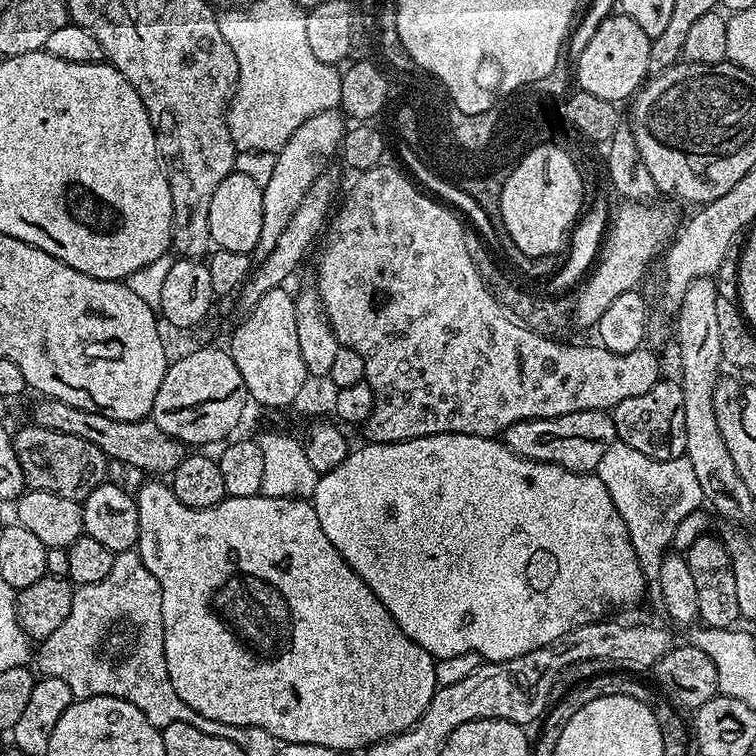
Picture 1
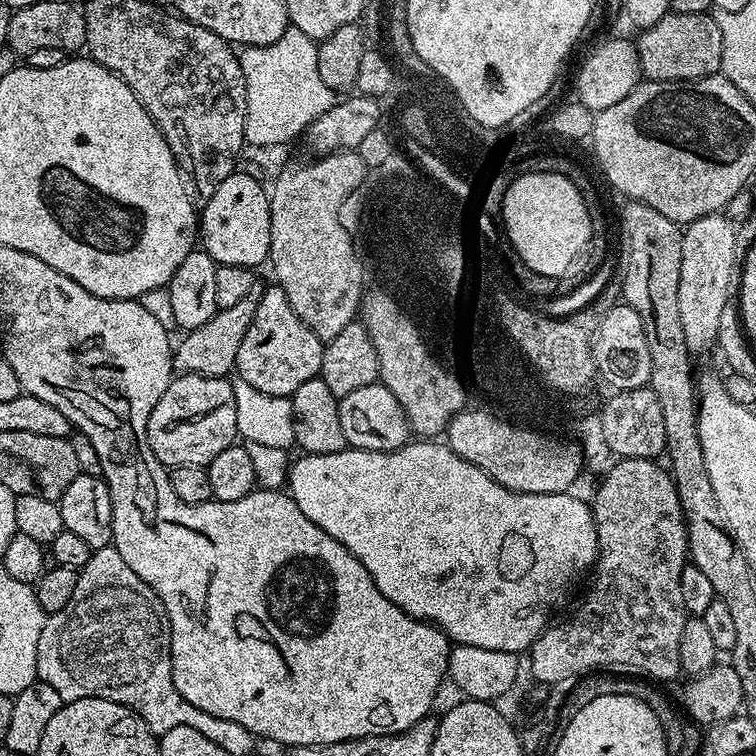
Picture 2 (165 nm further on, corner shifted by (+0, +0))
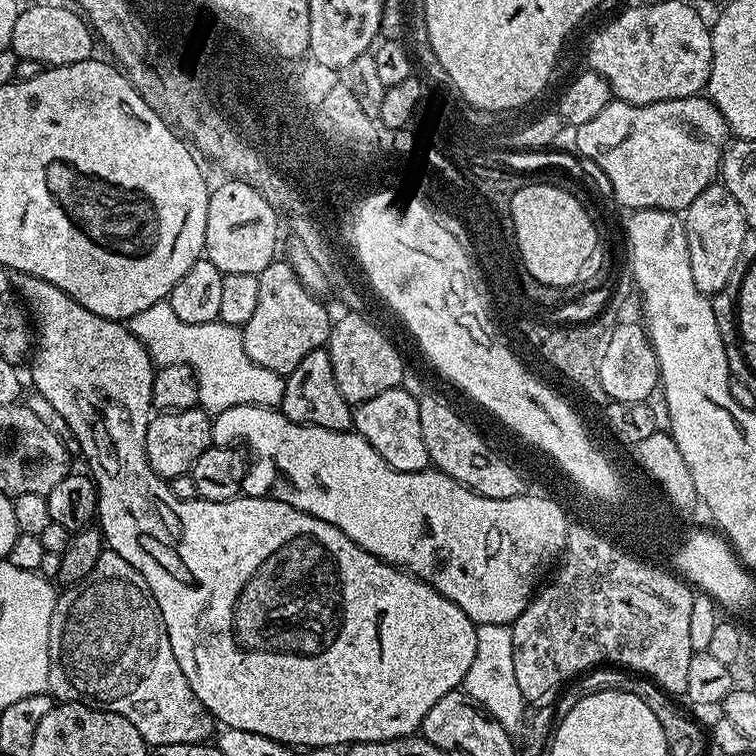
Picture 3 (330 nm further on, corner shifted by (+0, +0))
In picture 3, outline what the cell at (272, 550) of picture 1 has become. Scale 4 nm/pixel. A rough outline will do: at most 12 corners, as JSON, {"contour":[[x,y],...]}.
{"contour":[[12,272],[33,389],[213,721],[413,735],[476,625],[271,496],[174,498],[127,323]]}

